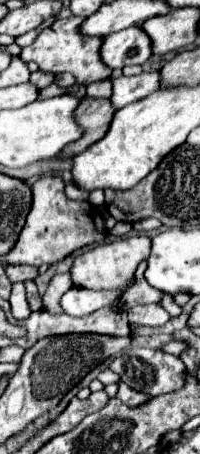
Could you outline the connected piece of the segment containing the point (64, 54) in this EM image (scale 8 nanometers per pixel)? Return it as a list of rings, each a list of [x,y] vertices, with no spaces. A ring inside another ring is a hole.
[[[70,16],[66,20],[56,20],[50,28],[42,30],[40,36],[36,38],[34,44],[26,46],[20,54],[20,58],[24,62],[36,62],[40,70],[44,72],[52,72],[52,74],[62,74],[62,72],[70,72],[76,76],[76,80],[80,84],[92,84],[98,80],[108,80],[112,70],[106,68],[106,64],[102,62],[98,50],[102,46],[102,38],[94,38],[94,36],[86,36],[80,32],[80,24],[86,18],[78,18],[78,16]]]

